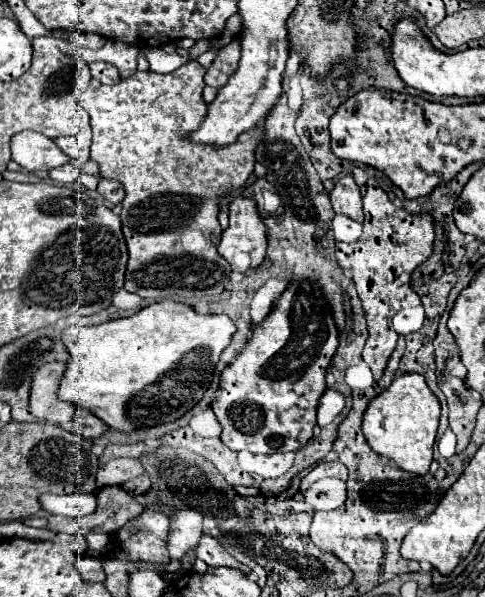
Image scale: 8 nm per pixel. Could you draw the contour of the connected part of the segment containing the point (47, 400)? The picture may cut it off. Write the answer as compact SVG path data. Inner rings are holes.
M47 362L33 372L29 394L29 412L39 420L49 420L57 426L67 426L73 420L73 404L57 400L57 384L65 372L65 362Z

